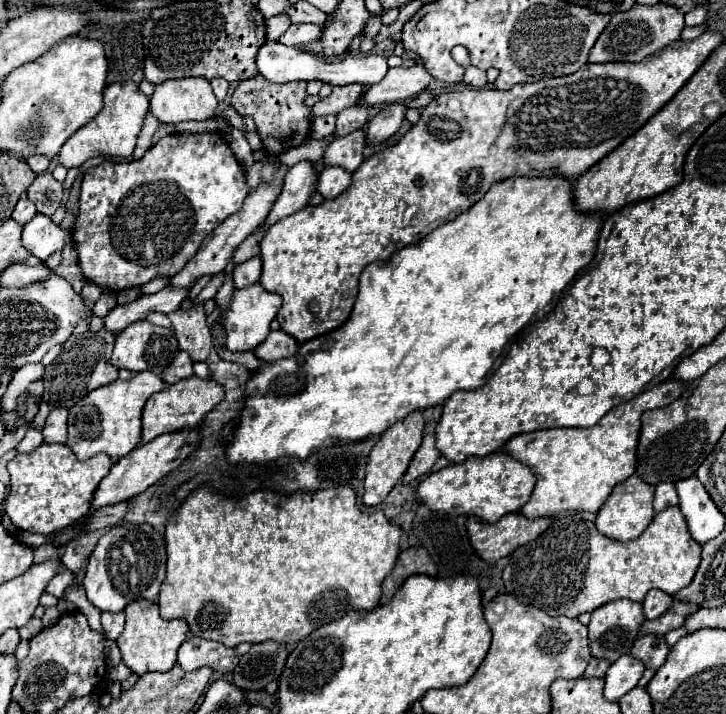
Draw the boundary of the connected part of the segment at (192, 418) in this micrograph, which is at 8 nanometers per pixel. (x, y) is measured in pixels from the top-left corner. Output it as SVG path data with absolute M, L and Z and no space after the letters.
M190 375L188 379L178 381L160 393L154 393L146 401L142 413L142 443L148 443L162 433L172 433L184 427L198 427L204 421L206 413L212 411L216 403L220 403L220 399L224 399L224 387L220 387L220 383L216 383L214 379L200 379L198 375Z

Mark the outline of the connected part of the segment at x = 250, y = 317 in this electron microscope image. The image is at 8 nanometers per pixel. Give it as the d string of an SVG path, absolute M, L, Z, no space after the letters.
M260 283L242 287L242 289L234 289L230 305L228 305L228 309L224 309L224 317L222 317L222 325L226 331L226 347L232 353L254 351L258 347L258 343L262 343L266 339L266 335L270 333L270 323L276 317L280 305L282 305L280 295L266 291L264 287L260 287Z

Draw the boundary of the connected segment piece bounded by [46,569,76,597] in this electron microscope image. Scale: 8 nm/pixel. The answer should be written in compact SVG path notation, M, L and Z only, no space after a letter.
M64 569L62 573L58 573L58 575L48 583L46 591L48 591L48 593L52 593L54 597L62 597L62 595L64 595L64 591L66 591L66 577L76 577L76 575L74 575L74 571Z

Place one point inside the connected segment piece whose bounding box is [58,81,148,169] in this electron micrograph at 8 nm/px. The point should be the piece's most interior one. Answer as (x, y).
(113, 131)

